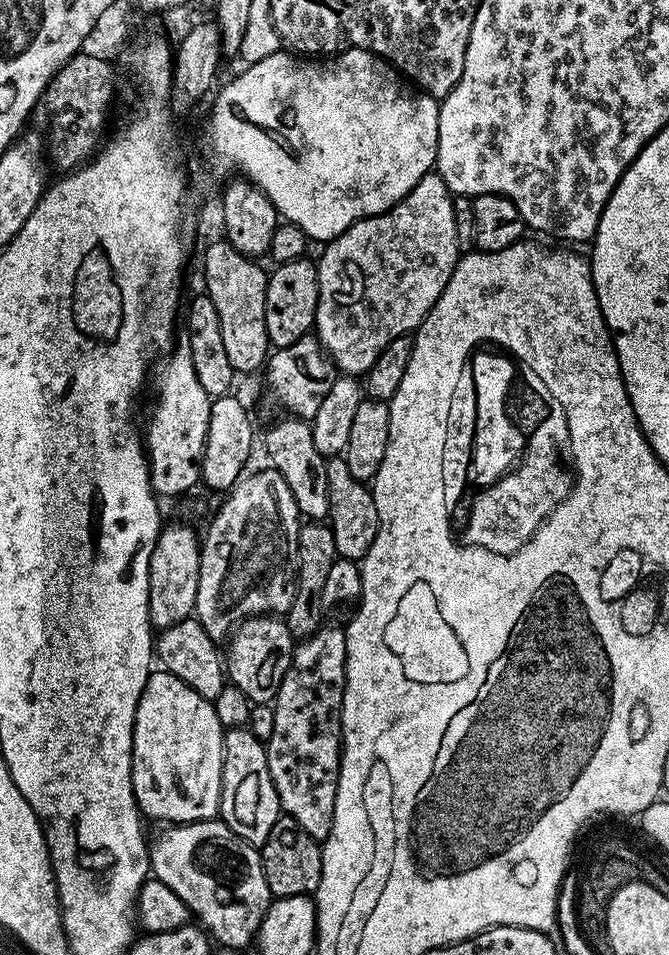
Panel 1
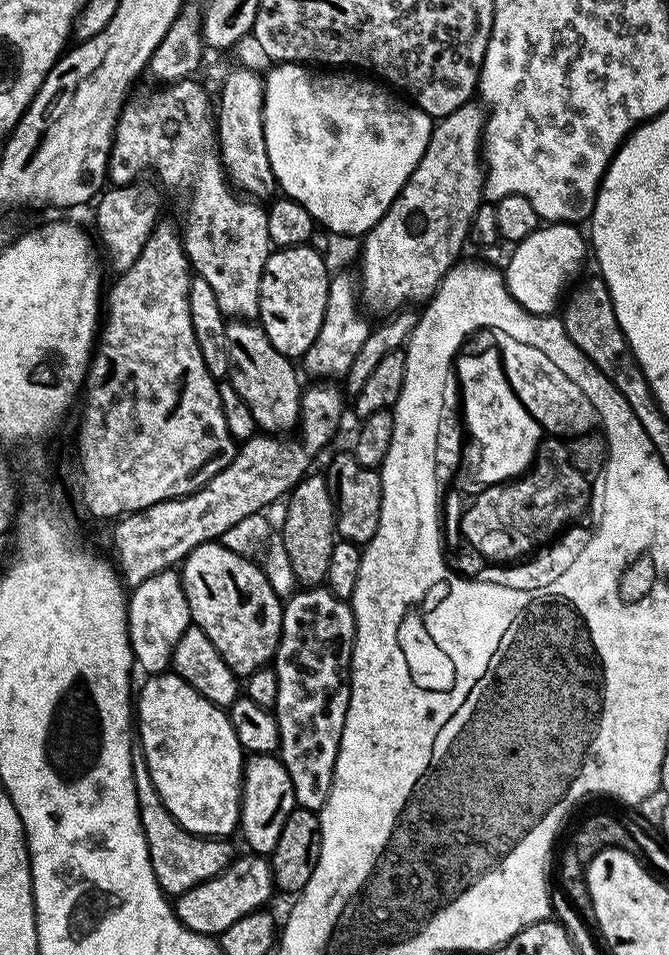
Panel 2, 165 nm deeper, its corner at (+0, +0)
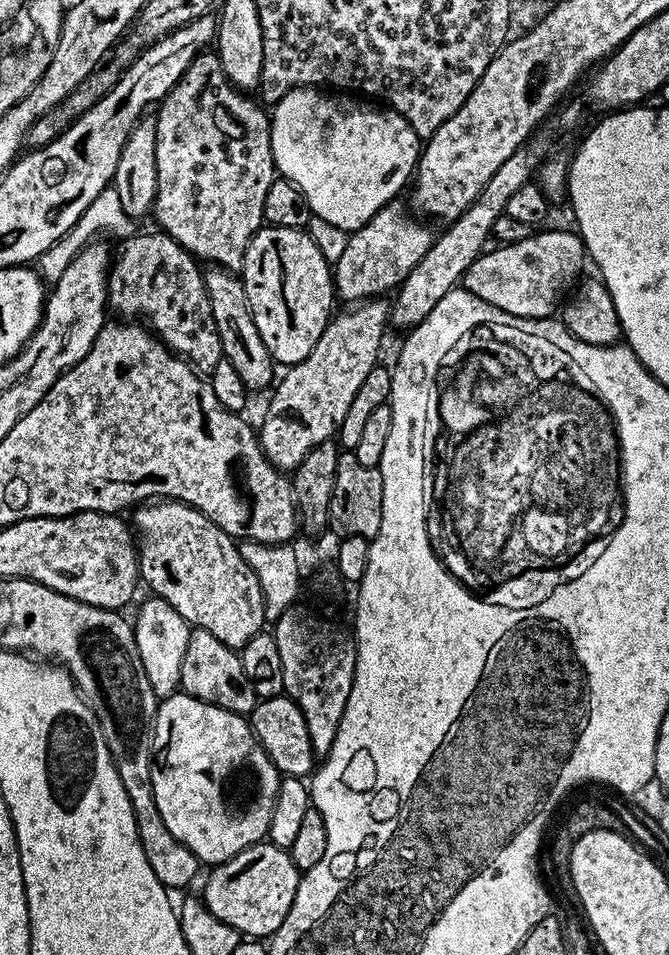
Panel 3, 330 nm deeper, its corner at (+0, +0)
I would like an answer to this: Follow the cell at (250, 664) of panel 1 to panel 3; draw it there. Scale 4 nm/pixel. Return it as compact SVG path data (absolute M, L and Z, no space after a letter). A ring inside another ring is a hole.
M161 499L137 507L135 531L138 533L139 579L148 583L155 597L164 599L192 628L210 630L218 642L234 649L241 649L254 638L254 634L265 631L264 598L259 578L255 576L240 553L237 541L226 535L206 514L178 500Z

